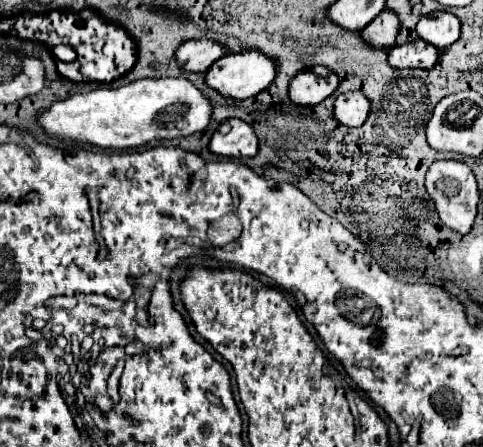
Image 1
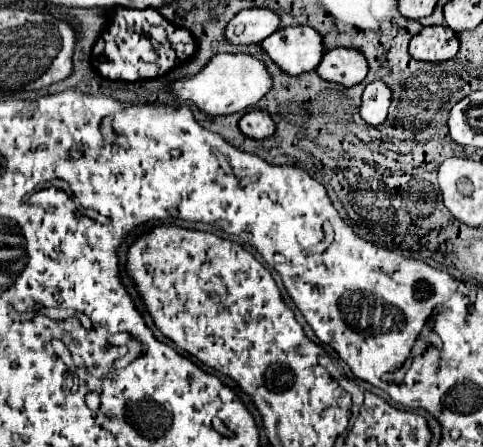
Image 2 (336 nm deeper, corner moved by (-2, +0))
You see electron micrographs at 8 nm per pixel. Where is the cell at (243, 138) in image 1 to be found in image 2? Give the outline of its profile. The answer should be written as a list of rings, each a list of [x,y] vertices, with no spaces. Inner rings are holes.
[[[252,109],[248,111],[240,123],[238,123],[242,135],[250,137],[250,139],[266,139],[274,133],[274,121],[270,119],[270,115],[266,111],[258,111],[258,109]]]

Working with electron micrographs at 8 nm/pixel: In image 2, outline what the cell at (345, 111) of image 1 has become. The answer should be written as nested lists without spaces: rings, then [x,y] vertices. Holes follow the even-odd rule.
[[[382,81],[368,83],[364,89],[364,95],[362,95],[360,117],[368,125],[384,123],[384,119],[388,115],[388,107],[390,107],[390,97],[392,97],[392,91]]]

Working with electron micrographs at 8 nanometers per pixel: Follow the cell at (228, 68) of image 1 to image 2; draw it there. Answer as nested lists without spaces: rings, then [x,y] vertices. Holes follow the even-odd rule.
[[[306,25],[282,27],[266,37],[260,47],[288,75],[300,75],[316,69],[324,53],[322,37]]]

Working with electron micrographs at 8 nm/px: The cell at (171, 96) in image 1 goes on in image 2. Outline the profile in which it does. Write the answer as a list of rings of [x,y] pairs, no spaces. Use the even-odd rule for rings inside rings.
[[[214,55],[196,75],[172,81],[168,91],[174,99],[192,101],[206,115],[232,115],[244,111],[258,103],[270,89],[272,79],[264,67],[264,63],[250,55]]]

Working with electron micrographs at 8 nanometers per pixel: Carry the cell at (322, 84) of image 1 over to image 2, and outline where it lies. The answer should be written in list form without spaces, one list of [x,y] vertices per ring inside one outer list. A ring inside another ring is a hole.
[[[338,47],[324,53],[320,65],[316,67],[316,73],[326,81],[352,87],[366,77],[368,63],[356,49]]]

